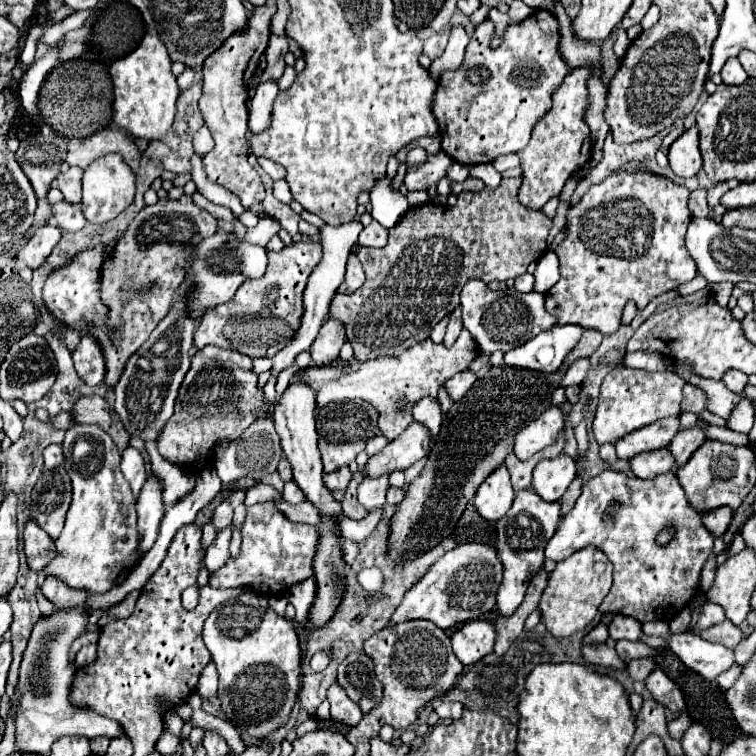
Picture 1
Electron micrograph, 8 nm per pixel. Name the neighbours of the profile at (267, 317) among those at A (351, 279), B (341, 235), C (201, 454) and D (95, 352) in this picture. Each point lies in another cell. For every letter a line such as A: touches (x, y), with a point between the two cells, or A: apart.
A: apart
B: touches (302, 300)
C: touches (226, 349)
D: apart

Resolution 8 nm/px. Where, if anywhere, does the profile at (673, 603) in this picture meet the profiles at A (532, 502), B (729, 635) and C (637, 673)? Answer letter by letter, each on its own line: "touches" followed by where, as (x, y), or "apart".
A: touches (550, 538)
B: apart
C: apart

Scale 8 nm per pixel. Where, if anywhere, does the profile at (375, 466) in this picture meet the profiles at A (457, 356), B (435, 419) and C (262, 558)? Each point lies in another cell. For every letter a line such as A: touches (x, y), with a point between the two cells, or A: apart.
A: touches (401, 433)
B: touches (427, 427)
C: apart

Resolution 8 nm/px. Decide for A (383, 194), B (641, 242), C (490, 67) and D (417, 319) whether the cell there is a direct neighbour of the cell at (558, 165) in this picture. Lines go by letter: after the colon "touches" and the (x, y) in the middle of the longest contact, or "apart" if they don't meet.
A: apart
B: apart
C: touches (545, 113)
D: touches (521, 202)

